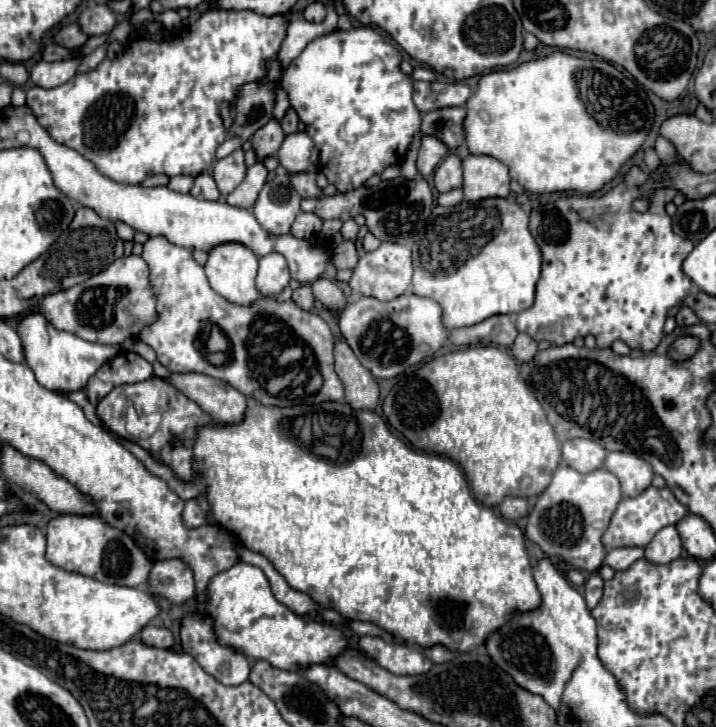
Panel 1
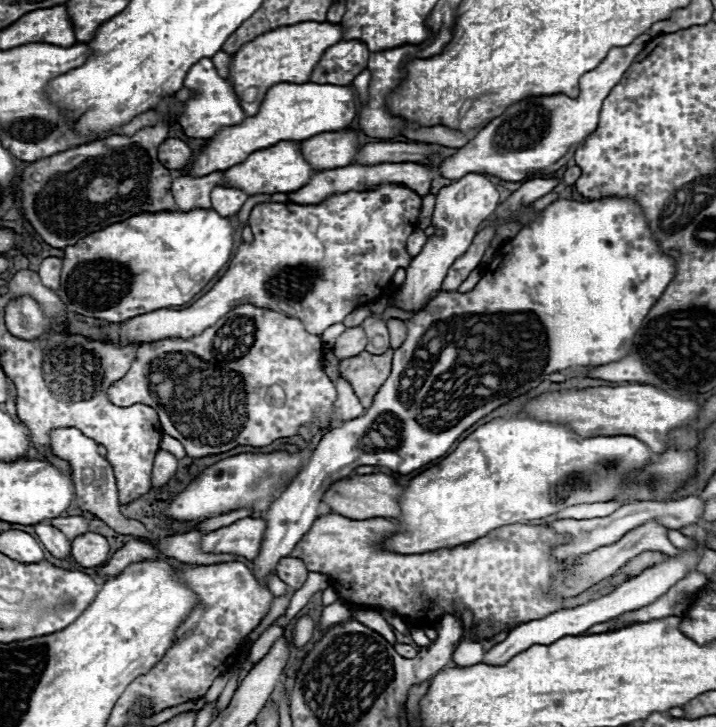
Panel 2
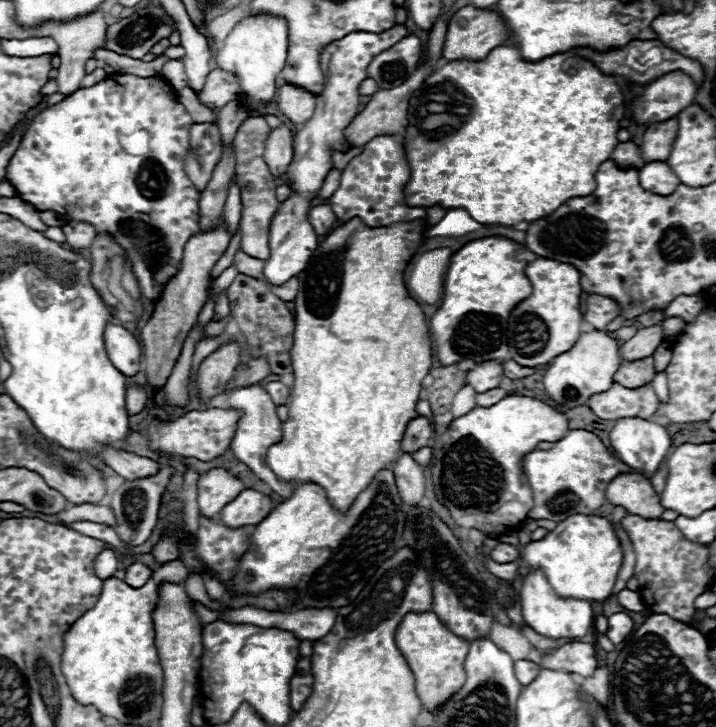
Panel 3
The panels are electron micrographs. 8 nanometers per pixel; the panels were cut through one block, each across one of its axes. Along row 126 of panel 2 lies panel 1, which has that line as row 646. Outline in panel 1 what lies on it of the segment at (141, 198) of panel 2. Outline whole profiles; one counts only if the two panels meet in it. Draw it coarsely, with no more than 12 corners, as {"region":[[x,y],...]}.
{"region":[[148,624],[140,632],[146,646],[170,648],[174,636],[168,628]]}

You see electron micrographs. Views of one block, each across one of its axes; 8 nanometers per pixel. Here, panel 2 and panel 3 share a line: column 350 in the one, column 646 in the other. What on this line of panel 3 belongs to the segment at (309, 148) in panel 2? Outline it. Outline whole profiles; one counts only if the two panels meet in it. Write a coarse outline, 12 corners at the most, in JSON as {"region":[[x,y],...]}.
{"region":[[678,118],[654,122],[642,138],[646,162],[664,162],[678,136]]}

